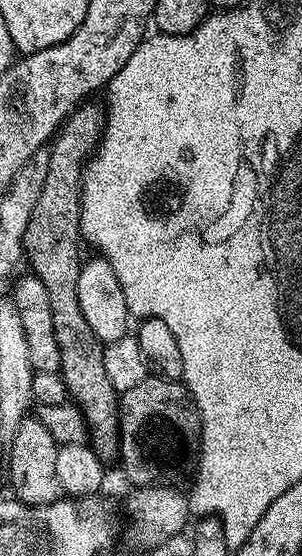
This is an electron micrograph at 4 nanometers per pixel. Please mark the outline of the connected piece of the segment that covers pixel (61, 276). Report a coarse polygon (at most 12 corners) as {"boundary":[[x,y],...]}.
{"boundary":[[105,113],[50,146],[24,254],[46,286],[60,377],[105,462],[120,450],[105,345],[78,300],[80,187]]}

